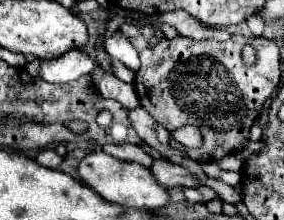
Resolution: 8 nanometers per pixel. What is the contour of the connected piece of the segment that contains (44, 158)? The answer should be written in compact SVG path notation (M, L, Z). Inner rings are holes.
M44 149L36 155L36 161L48 169L56 169L62 163L62 157L54 149Z

